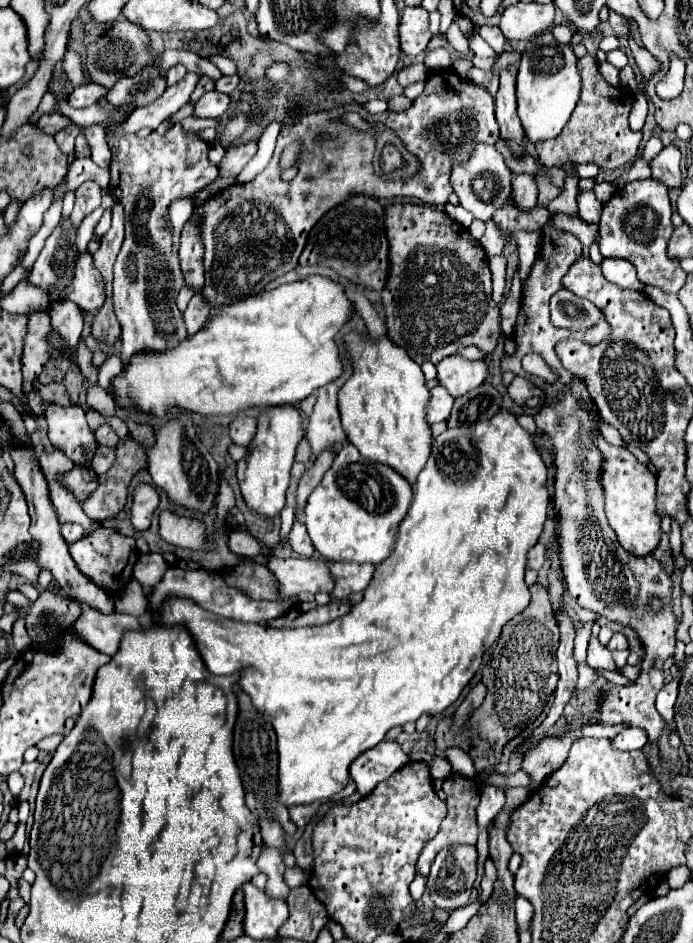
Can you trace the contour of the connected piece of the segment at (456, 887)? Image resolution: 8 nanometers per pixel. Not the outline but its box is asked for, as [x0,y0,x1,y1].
[428,844,476,910]

